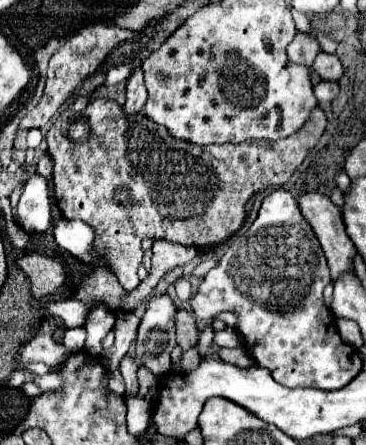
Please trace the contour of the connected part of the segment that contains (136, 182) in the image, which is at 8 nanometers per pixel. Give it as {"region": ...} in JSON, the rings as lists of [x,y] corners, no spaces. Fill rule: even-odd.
{"region":[[[93,99],[79,113],[65,109],[47,131],[47,151],[55,161],[55,203],[61,209],[63,217],[81,219],[95,229],[97,243],[109,251],[111,271],[125,291],[133,291],[139,285],[137,267],[143,259],[141,241],[145,237],[169,239],[173,243],[189,247],[207,247],[227,241],[243,225],[243,211],[249,197],[267,188],[278,188],[287,183],[305,155],[323,135],[325,123],[325,113],[317,107],[311,119],[305,121],[305,127],[293,133],[293,137],[279,141],[245,141],[241,145],[227,143],[223,147],[199,147],[185,141],[169,139],[165,127],[149,121],[145,115],[127,117],[123,109],[111,99]],[[79,119],[89,125],[89,137],[83,141],[73,141],[69,139],[67,131],[73,121]],[[107,119],[115,119],[115,127],[109,127]]]}

